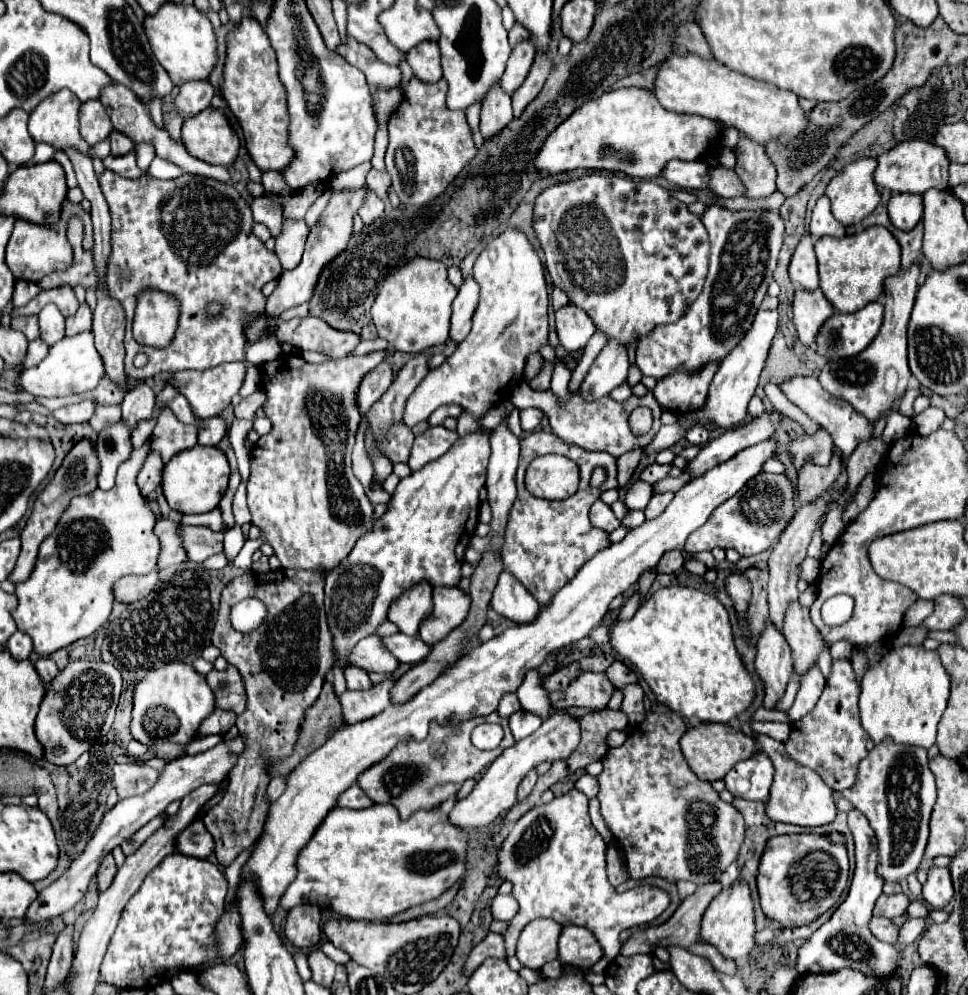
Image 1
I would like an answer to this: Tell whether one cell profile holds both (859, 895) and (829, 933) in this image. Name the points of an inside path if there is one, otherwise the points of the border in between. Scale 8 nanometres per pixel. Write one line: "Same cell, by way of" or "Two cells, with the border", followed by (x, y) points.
Same cell, by way of (839, 913)

